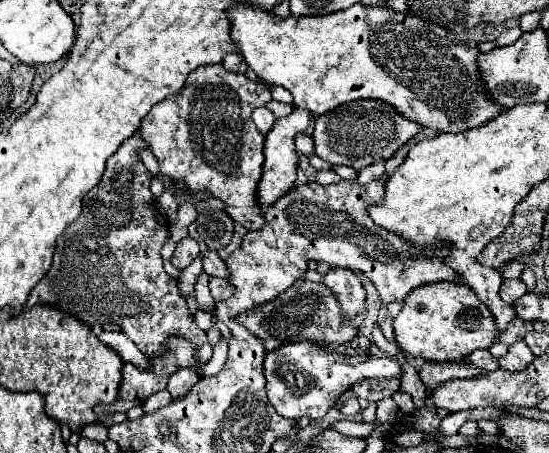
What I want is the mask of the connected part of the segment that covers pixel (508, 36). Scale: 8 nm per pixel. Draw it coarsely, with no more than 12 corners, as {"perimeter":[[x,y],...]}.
{"perimeter":[[518,26],[504,30],[496,46],[508,46],[522,30]]}

